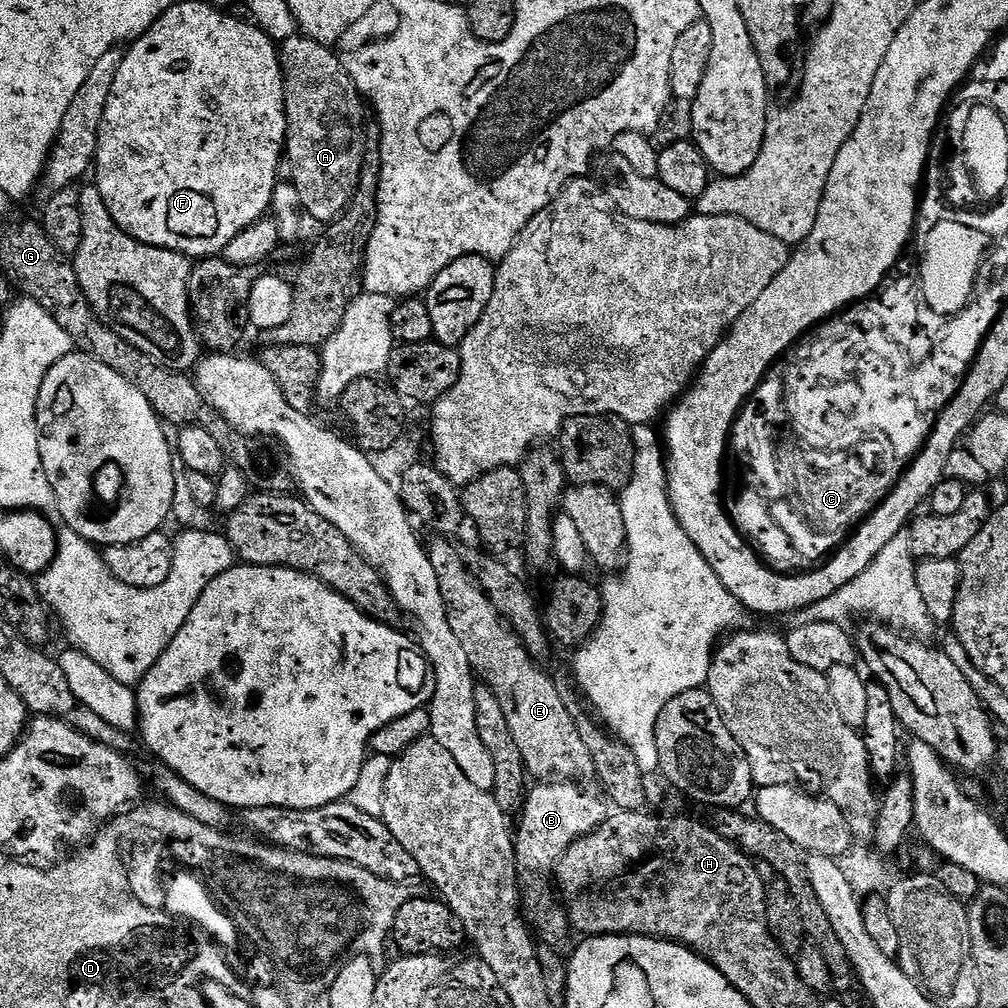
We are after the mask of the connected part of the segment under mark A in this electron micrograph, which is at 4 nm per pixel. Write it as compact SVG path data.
M297 34L286 38L279 45L280 53L280 69L284 71L284 109L286 110L286 160L292 163L292 175L290 175L291 184L298 190L301 198L301 206L303 211L313 216L316 220L324 220L323 222L331 222L340 216L346 210L346 206L352 200L354 190L358 186L358 178L362 170L362 162L364 161L364 153L366 145L364 145L364 108L366 112L366 101L361 96L360 91L356 88L356 83L350 78L348 71L342 66L339 56L332 51L331 48L322 46L318 42L314 42L310 37Z

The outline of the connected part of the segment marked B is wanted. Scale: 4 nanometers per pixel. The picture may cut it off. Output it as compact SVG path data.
M555 782L555 783L537 783L527 793L524 802L523 811L518 816L520 825L514 828L514 843L516 846L516 878L520 882L520 891L522 893L522 912L526 917L527 923L534 929L540 944L545 944L557 950L563 949L563 944L568 940L570 925L568 923L568 912L558 895L558 885L554 879L556 867L560 860L570 850L578 838L590 834L602 822L607 820L610 815L610 808L601 797L595 796L592 792L587 792L587 787L581 786L576 782Z

